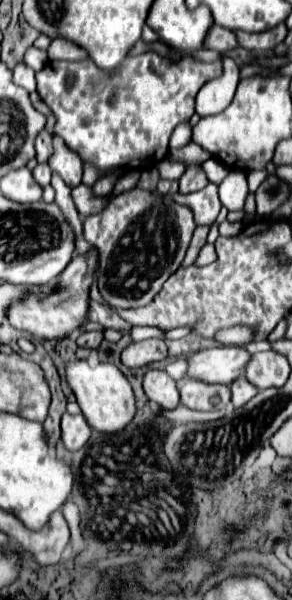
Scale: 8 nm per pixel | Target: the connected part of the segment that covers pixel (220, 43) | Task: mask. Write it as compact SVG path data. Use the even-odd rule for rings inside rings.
M212 25L212 31L208 31L208 39L204 39L204 47L226 53L226 51L238 47L238 43L236 43L236 35L232 31L224 31L224 27Z

